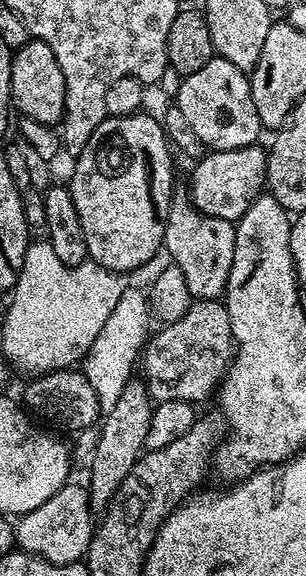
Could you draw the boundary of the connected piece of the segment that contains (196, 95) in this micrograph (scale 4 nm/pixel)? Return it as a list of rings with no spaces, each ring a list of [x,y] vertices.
[[[213,57],[202,69],[189,76],[181,78],[180,92],[174,98],[174,103],[183,112],[183,116],[190,121],[194,133],[200,138],[205,148],[212,151],[229,151],[230,149],[242,149],[251,147],[257,142],[256,139],[262,134],[258,109],[254,109],[254,97],[252,96],[252,85],[249,76],[238,65],[230,65],[230,61],[219,57]]]

